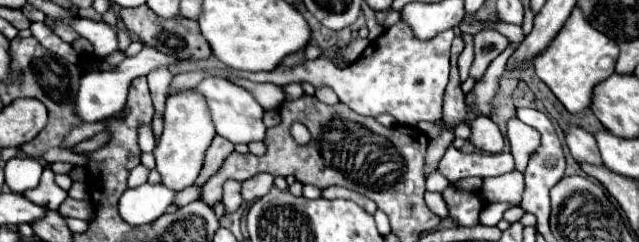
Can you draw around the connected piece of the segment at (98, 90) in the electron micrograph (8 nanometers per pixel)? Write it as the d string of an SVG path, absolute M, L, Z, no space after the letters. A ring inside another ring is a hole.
M143 46L143 50L135 56L127 56L119 66L115 66L109 72L85 72L79 80L79 92L77 92L77 102L75 102L75 114L81 122L99 122L115 112L121 112L127 102L127 88L137 76L147 76L155 66L169 66L175 62L175 58L151 48Z

